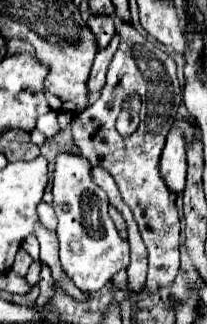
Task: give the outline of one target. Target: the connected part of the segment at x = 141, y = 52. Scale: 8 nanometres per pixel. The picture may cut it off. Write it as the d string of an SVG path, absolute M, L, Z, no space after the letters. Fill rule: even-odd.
M123 24L119 28L119 36L121 44L107 72L107 84L101 96L93 106L73 118L71 132L73 142L81 150L81 156L87 158L91 166L101 166L113 176L125 204L131 208L141 238L149 250L145 292L157 292L159 288L171 284L179 270L179 214L171 190L161 178L159 158L167 132L175 122L181 90L175 72L175 60L167 52L155 44L149 44L131 24ZM131 92L139 92L143 100L141 124L133 136L121 138L115 130L115 120Z

